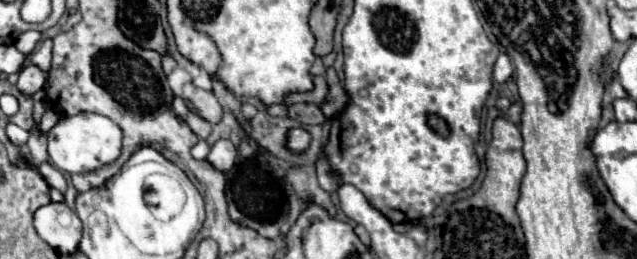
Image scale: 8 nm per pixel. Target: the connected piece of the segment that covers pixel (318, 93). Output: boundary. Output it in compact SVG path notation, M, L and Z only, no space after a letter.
M315 75L313 77L313 83L315 83L315 89L309 91L309 93L299 93L299 95L289 95L287 97L287 105L295 103L295 101L303 101L303 103L317 103L317 105L323 105L327 101L327 81L325 77L321 75Z

